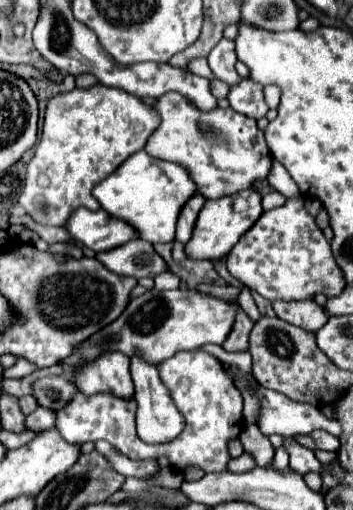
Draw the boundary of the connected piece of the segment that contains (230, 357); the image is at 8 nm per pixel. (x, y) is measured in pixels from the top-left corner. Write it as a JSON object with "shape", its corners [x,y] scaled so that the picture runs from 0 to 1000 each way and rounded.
{"shape":[[[584,676],[572,684],[589,688],[589,692],[606,692],[629,712],[657,712],[674,724],[691,720],[691,731],[714,727],[714,700],[708,700],[708,692],[646,692],[646,688],[635,688],[629,680],[612,680],[612,676]]]}

